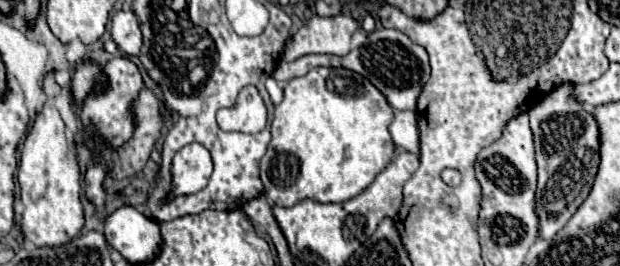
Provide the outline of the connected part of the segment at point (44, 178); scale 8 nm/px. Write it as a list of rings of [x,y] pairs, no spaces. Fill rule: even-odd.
[[[48,73],[44,79],[44,91],[48,101],[38,113],[32,131],[26,137],[18,167],[18,183],[22,191],[24,213],[20,221],[22,237],[32,241],[36,247],[60,247],[70,243],[84,229],[84,207],[80,201],[80,167],[76,157],[70,157],[66,143],[66,125],[60,113],[54,107],[54,97],[60,93],[60,87],[54,81],[54,75]]]

